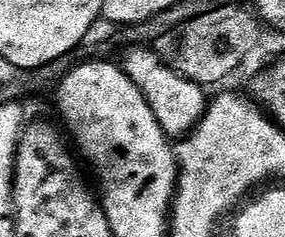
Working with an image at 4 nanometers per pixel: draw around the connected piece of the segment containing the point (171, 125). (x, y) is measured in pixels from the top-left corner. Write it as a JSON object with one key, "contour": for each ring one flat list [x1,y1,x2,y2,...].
{"contour":[[130,46,125,49,126,57,120,60,123,72,132,78,132,82,144,94,148,106,156,114,166,135,171,138,185,138,197,128,202,121,202,116,208,107,207,89,201,84,184,78,176,70,172,70,169,64,158,55,150,46]]}

